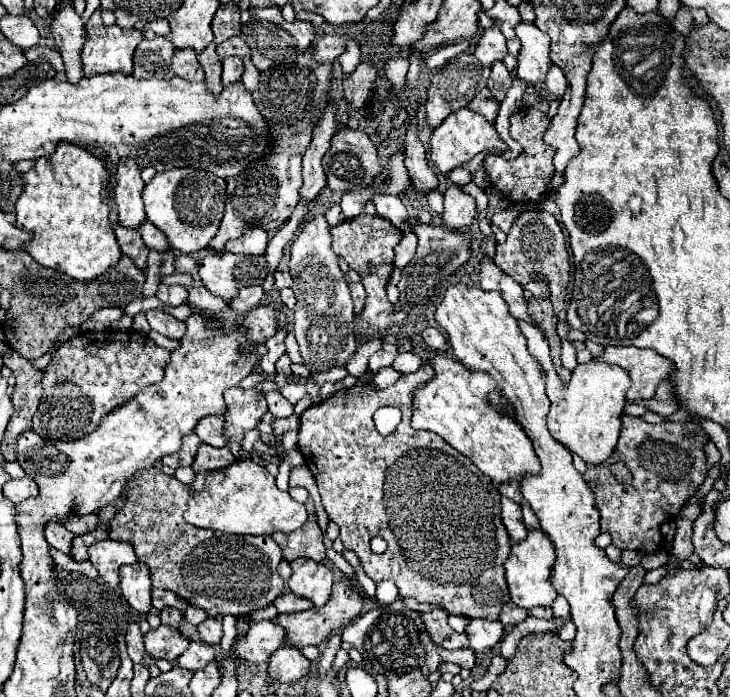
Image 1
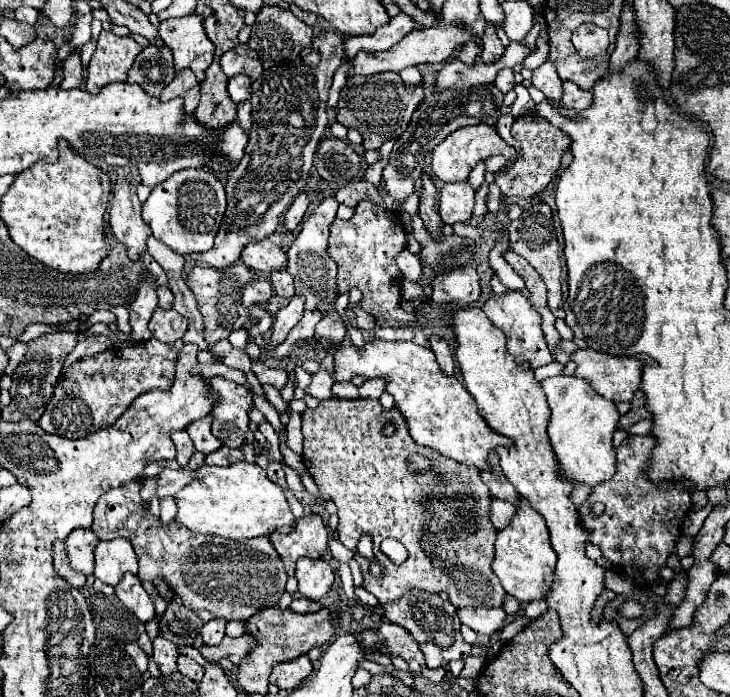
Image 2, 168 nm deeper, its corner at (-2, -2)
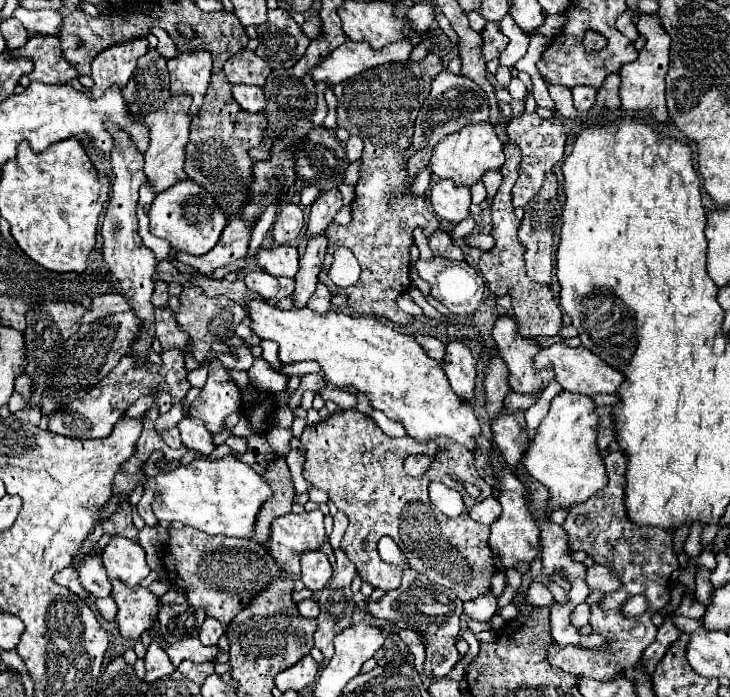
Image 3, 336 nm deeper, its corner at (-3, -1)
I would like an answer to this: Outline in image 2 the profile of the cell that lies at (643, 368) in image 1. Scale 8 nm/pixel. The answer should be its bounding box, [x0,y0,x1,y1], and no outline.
[571,348,653,402]

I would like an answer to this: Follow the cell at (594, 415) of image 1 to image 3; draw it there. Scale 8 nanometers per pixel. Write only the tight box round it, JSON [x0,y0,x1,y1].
[524,391,608,509]

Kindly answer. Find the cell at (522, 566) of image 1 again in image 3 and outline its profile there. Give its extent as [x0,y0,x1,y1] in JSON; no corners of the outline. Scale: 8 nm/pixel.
[488,471,540,571]

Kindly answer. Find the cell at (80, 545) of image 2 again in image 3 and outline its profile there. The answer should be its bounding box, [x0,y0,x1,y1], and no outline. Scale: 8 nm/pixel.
[76,549,110,597]

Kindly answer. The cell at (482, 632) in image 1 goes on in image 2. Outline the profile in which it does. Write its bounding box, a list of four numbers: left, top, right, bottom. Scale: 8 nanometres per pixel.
[459,608,507,636]

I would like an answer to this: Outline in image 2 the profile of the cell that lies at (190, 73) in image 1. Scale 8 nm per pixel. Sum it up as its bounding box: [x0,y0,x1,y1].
[159,70,201,114]

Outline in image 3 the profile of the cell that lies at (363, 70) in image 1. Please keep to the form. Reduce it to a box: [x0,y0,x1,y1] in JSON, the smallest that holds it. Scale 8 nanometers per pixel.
[320,53,442,325]

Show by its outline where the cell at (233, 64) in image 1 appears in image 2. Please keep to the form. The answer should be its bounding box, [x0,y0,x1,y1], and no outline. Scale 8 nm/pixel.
[229,74,251,102]

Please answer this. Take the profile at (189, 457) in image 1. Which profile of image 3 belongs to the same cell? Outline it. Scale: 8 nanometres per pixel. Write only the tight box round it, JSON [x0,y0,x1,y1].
[162,427,184,449]

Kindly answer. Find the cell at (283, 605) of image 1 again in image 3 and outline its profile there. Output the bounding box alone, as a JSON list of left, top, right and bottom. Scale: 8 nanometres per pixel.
[298,599,318,617]

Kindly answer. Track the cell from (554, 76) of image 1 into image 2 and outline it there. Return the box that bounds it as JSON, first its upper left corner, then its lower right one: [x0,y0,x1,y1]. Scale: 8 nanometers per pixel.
[561,82,593,112]

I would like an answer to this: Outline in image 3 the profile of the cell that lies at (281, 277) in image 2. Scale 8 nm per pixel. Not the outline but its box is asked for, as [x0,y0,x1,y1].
[276,277,294,301]

